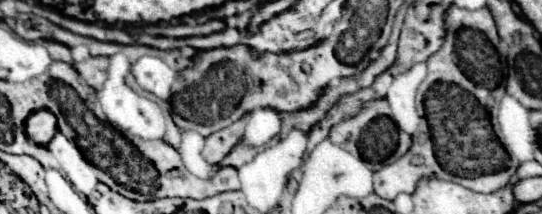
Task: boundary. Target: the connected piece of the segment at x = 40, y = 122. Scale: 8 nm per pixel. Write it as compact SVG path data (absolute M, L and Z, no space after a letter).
M36 111L26 119L26 135L38 145L48 145L56 135L56 117L50 111Z

